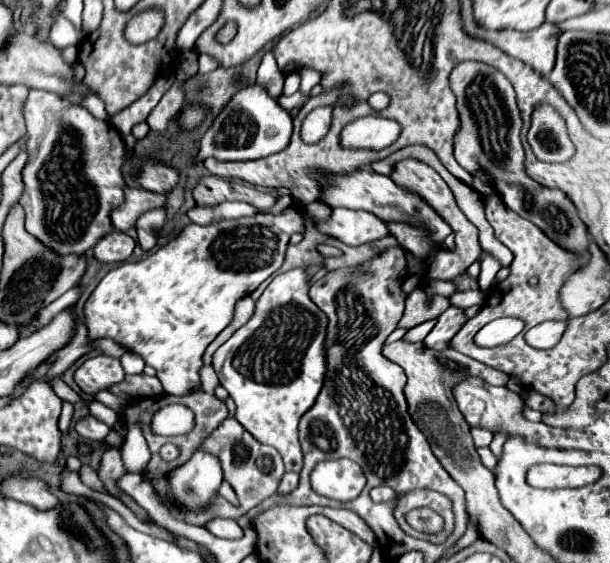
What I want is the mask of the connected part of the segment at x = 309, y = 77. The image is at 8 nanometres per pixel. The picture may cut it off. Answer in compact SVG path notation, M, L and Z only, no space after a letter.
M304 68L304 70L300 70L300 76L302 76L300 92L302 92L306 98L310 98L312 88L320 82L320 74L316 74L316 72L314 72L314 70L310 70L310 68Z

